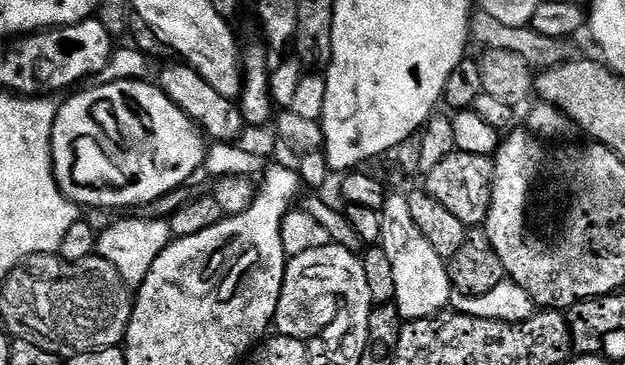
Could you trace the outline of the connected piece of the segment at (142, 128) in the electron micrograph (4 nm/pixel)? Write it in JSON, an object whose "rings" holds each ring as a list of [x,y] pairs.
{"rings":[[[147,80],[121,81],[104,85],[96,84],[94,86],[93,90],[81,89],[79,92],[76,92],[81,92],[81,94],[73,93],[71,95],[73,98],[65,106],[63,103],[57,109],[56,123],[52,129],[52,171],[56,177],[57,184],[60,185],[60,190],[69,200],[75,202],[77,207],[80,208],[113,208],[112,206],[133,206],[133,208],[139,208],[148,205],[149,202],[158,200],[164,194],[169,194],[171,190],[177,190],[177,188],[185,185],[189,180],[195,179],[192,177],[195,176],[196,169],[200,170],[205,165],[205,135],[196,123],[189,120],[186,112],[182,112],[182,108],[178,108],[178,104],[174,104],[174,100],[170,100],[170,96],[166,96],[160,91],[159,85]]]}

